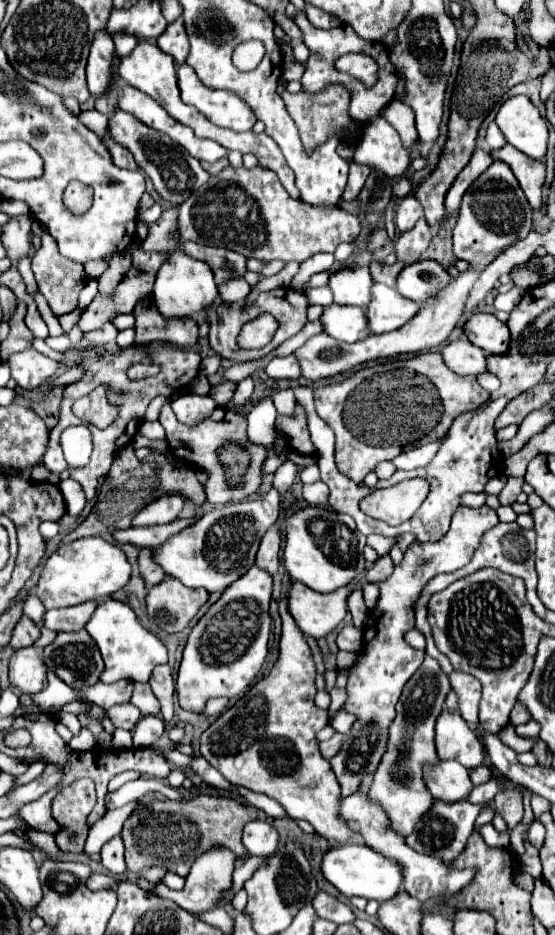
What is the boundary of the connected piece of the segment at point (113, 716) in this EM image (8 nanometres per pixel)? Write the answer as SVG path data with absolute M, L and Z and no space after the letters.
M121 704L121 706L109 708L107 716L115 724L115 728L133 730L133 726L139 722L139 708L135 708L133 704Z

